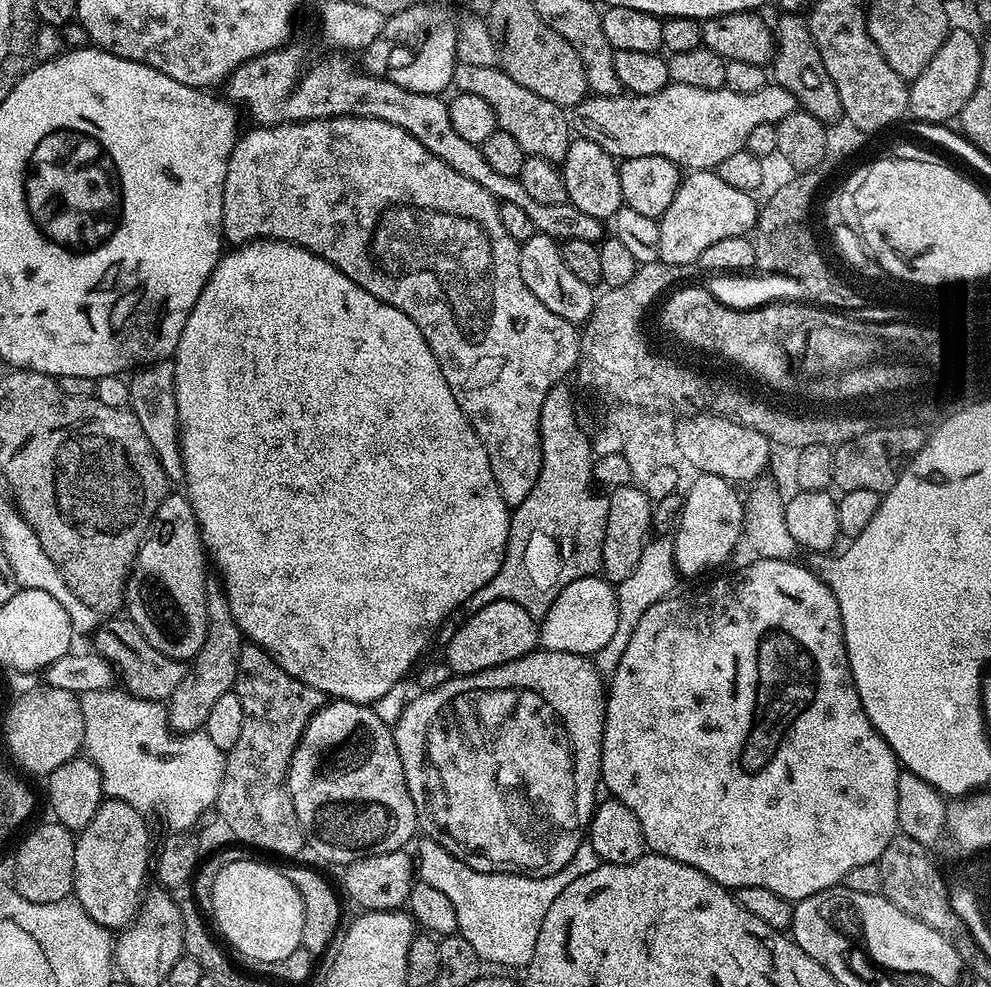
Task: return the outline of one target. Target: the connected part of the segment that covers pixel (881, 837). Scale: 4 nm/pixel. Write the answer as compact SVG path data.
M753 559L753 564L737 570L733 576L724 576L721 580L712 580L705 588L696 588L693 592L673 594L667 600L654 602L646 614L642 614L638 626L634 629L634 635L626 645L626 654L622 654L622 662L618 662L618 670L613 672L610 683L606 688L606 718L604 719L604 737L602 738L602 758L600 759L600 778L603 787L608 787L607 795L614 800L620 800L638 818L638 826L642 826L644 843L657 856L674 858L674 862L682 862L686 866L694 866L694 870L702 870L714 882L718 882L723 888L735 890L746 886L762 886L765 890L774 890L774 894L782 894L782 898L791 900L805 900L810 894L818 894L827 888L835 888L846 878L847 872L857 866L875 864L879 861L882 850L890 846L890 842L898 835L900 827L900 815L898 814L898 778L902 771L896 755L890 750L890 746L878 734L878 730L870 722L862 702L858 698L858 690L854 686L854 678L850 674L848 655L844 645L844 631L842 630L842 614L838 610L838 602L834 594L821 577L812 571L811 567L796 564L791 560L761 560Z

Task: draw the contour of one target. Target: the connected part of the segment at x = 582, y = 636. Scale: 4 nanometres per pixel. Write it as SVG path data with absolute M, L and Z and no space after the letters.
M599 575L583 576L566 586L546 615L541 617L537 641L543 651L568 652L589 657L610 642L611 635L617 628L615 587Z

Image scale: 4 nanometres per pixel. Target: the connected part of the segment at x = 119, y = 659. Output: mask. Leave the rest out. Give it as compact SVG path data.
M108 618L96 628L94 638L95 651L100 653L106 662L110 662L116 670L119 683L132 696L137 696L143 700L158 700L166 702L178 690L178 685L182 683L186 671L186 664L183 660L175 660L162 650L154 650L150 642L138 630L138 626L127 618Z

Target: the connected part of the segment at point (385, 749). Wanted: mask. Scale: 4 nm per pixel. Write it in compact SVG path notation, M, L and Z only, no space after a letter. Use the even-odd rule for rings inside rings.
M333 699L317 710L310 718L310 722L292 755L292 761L288 767L288 789L290 790L290 798L294 802L294 814L298 814L298 822L304 831L307 847L313 848L328 864L347 866L362 858L370 858L387 852L399 852L409 847L407 844L411 842L412 835L417 835L418 825L414 810L414 798L410 798L410 790L406 790L406 774L402 770L402 758L398 758L398 746L392 737L392 728L382 718L378 718L375 707L355 704L349 700Z

